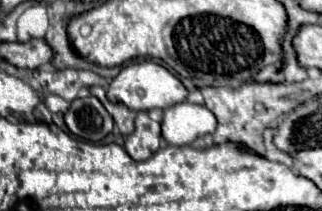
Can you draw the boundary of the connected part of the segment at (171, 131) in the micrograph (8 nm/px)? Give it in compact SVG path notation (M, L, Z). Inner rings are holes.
M187 101L171 105L163 111L161 137L169 145L191 145L197 137L213 133L217 127L215 115L203 105L191 105Z

